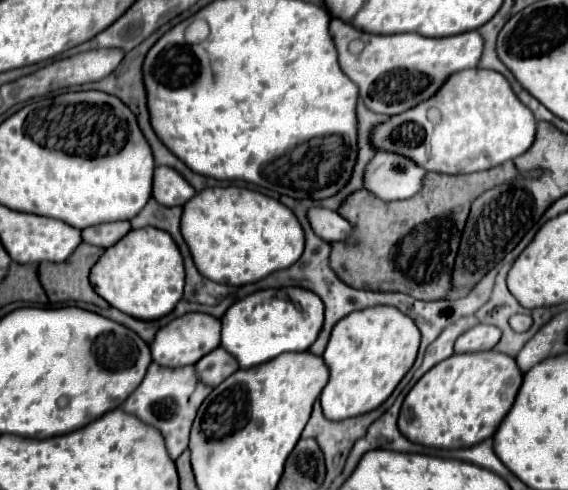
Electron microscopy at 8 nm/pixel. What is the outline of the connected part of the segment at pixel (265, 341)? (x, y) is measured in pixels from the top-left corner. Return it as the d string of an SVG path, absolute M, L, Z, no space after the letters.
M301 287L263 289L233 303L225 311L221 325L221 347L237 359L239 369L249 369L281 353L307 351L323 327L323 301Z

